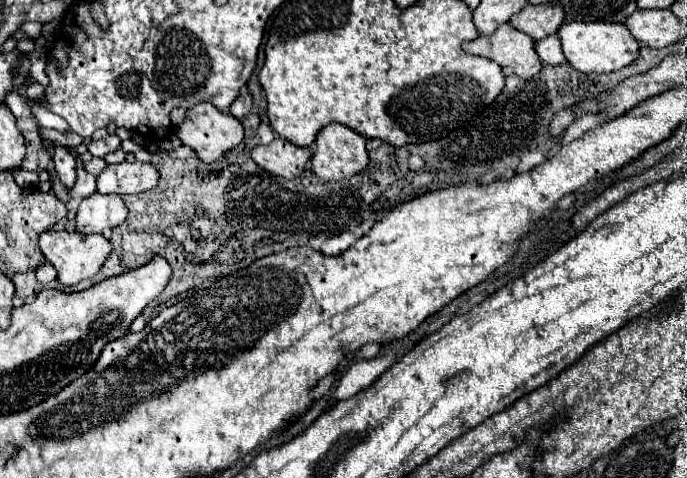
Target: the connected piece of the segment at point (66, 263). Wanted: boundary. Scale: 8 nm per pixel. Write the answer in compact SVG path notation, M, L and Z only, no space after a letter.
M48 230L48 232L42 232L42 236L40 236L40 248L42 248L46 260L50 260L54 264L54 268L58 270L58 280L64 286L72 286L80 280L92 278L102 268L102 264L106 262L106 258L112 252L112 242L108 238L104 238L102 234Z

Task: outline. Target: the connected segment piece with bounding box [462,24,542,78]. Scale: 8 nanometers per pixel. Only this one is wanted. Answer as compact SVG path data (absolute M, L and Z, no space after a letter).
M510 24L498 26L498 30L490 36L464 42L462 48L468 54L498 62L502 68L512 70L520 78L534 78L542 70L542 60L536 54L534 40Z

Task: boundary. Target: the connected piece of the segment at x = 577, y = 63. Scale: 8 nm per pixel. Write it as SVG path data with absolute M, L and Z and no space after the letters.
M568 22L558 30L566 60L584 74L606 74L632 64L638 58L638 40L624 24L614 22Z

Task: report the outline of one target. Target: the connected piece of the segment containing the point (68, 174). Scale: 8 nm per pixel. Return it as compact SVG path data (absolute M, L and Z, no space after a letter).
M62 146L54 148L52 158L54 158L60 182L66 186L66 190L72 190L76 184L76 162L74 162L74 158Z

